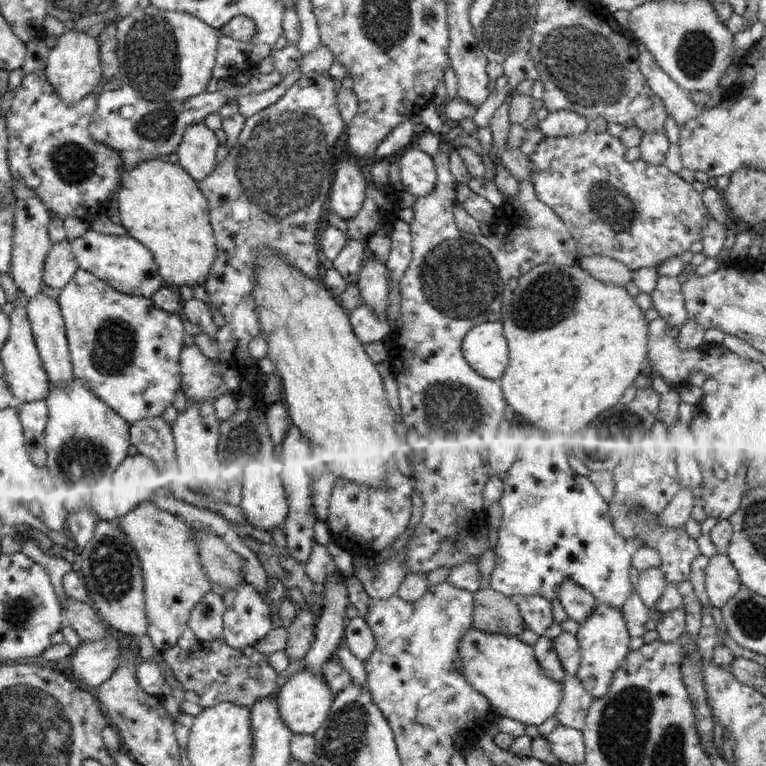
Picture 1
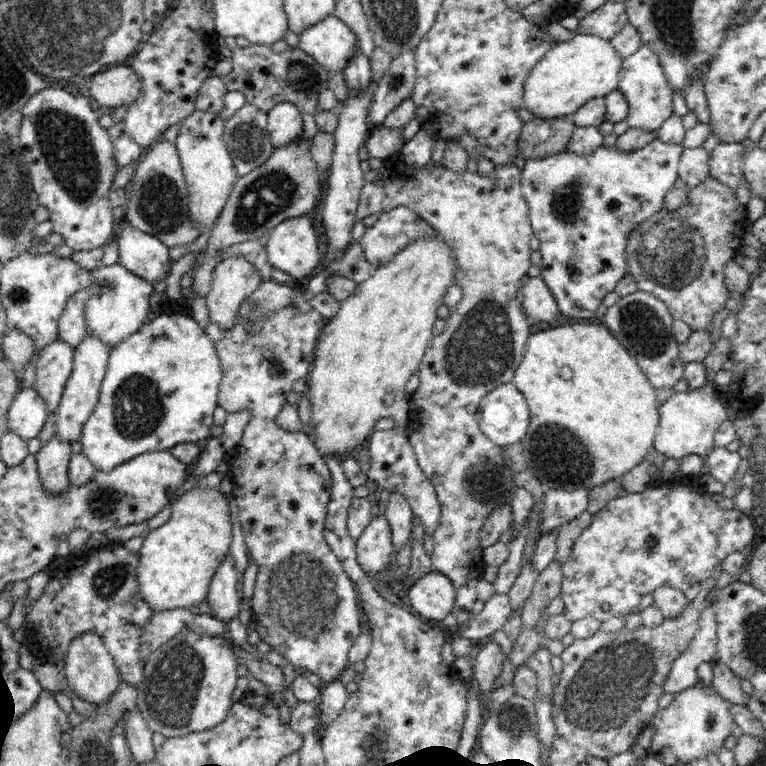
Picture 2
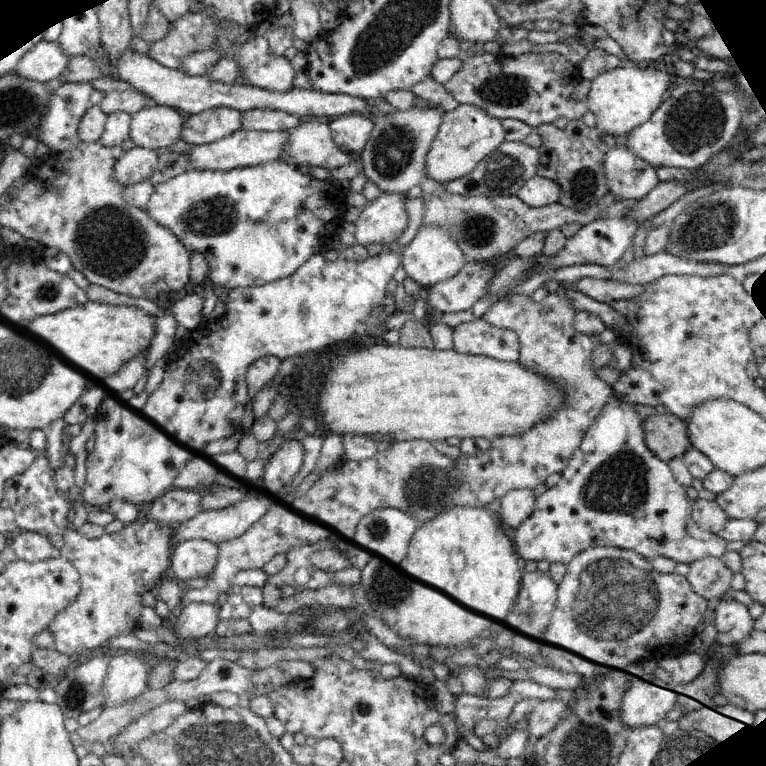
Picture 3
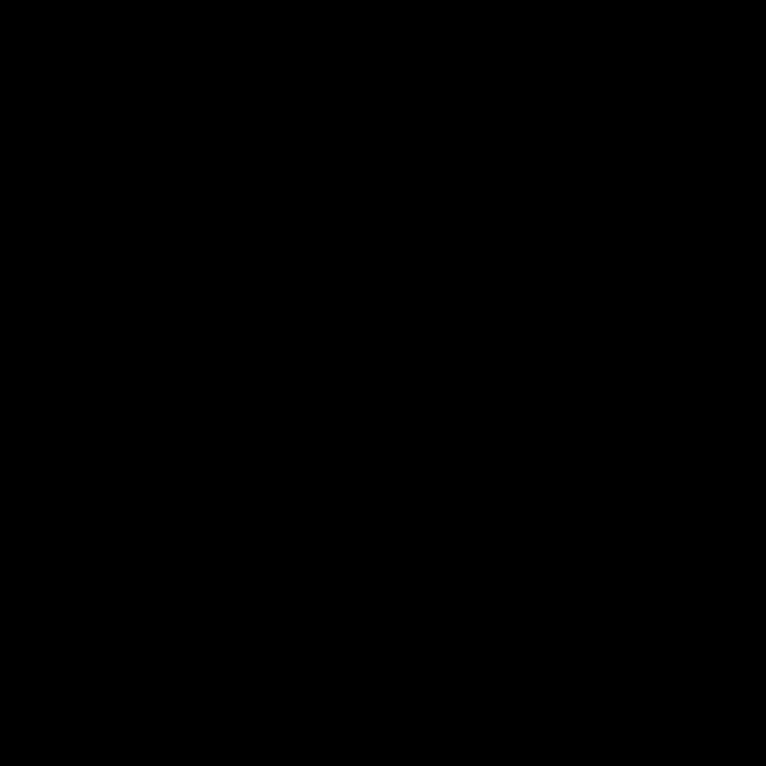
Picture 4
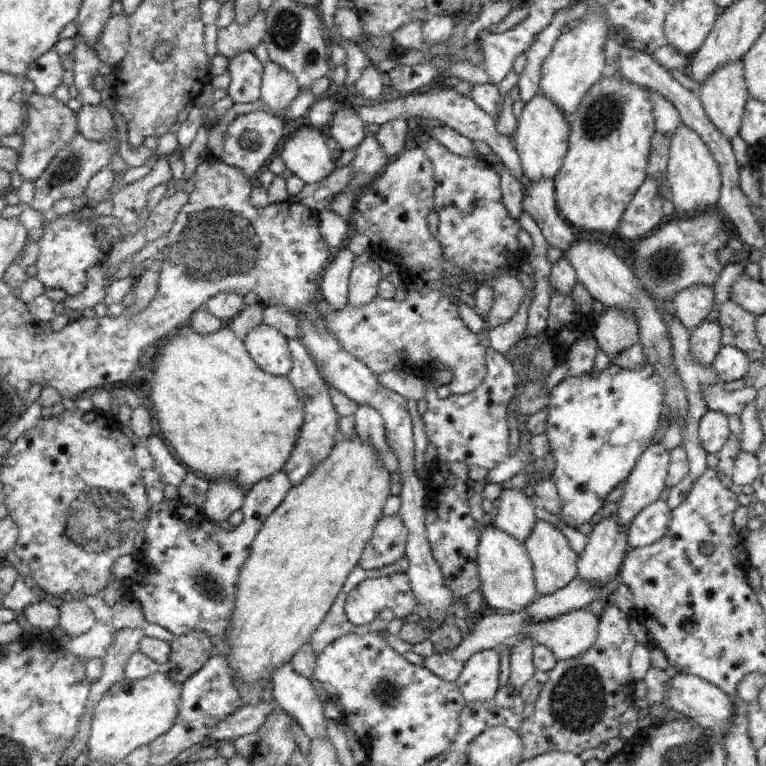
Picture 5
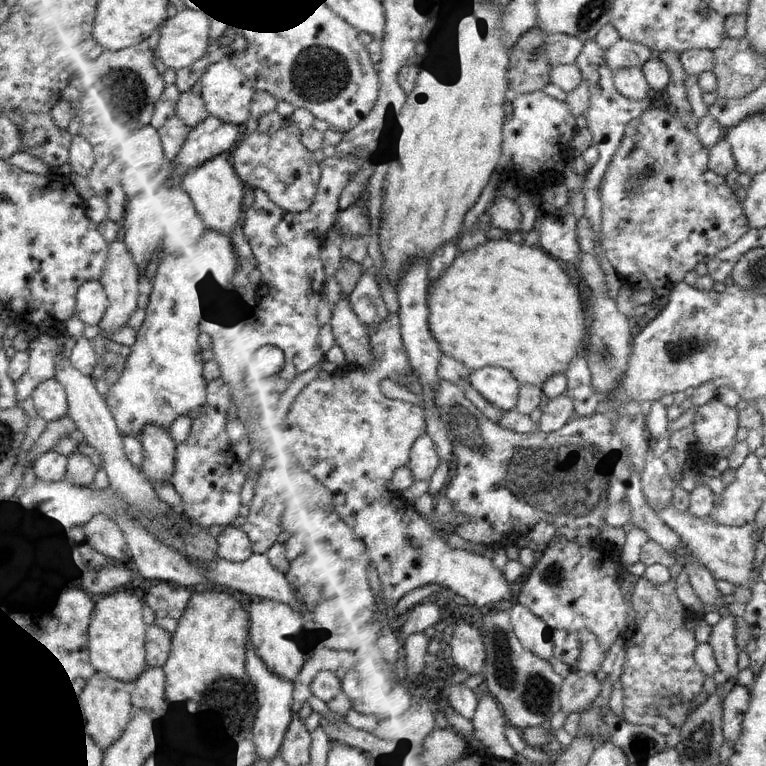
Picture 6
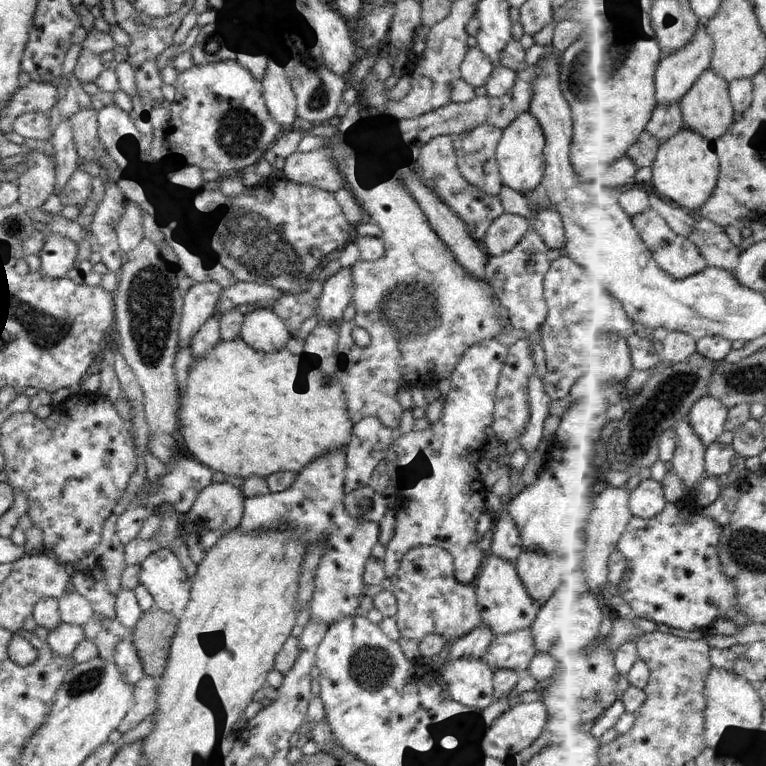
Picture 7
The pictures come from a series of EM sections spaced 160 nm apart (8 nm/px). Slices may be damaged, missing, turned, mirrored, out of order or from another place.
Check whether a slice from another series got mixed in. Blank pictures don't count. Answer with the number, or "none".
none

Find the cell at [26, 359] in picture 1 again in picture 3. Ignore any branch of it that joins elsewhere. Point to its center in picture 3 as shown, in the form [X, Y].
[213, 125]

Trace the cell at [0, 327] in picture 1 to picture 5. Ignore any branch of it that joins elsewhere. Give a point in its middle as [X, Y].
[730, 364]

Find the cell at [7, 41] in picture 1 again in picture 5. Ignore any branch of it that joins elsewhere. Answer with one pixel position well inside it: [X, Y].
[758, 119]

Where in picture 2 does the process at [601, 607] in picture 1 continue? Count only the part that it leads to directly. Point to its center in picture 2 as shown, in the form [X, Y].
[648, 100]

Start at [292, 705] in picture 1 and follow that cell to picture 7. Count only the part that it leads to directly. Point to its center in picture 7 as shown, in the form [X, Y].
[522, 725]

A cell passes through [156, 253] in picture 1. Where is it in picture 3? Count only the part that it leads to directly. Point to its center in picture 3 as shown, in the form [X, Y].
[89, 343]

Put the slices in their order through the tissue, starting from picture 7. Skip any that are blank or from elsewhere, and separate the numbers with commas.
7, 6, 5, 3, 2, 1

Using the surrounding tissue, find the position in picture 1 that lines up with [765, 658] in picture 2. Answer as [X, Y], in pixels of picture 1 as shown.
[744, 105]

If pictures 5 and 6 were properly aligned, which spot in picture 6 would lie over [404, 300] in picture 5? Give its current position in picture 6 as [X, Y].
[375, 463]

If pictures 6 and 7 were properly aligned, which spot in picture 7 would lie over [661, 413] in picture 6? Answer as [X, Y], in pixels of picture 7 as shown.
[106, 269]

